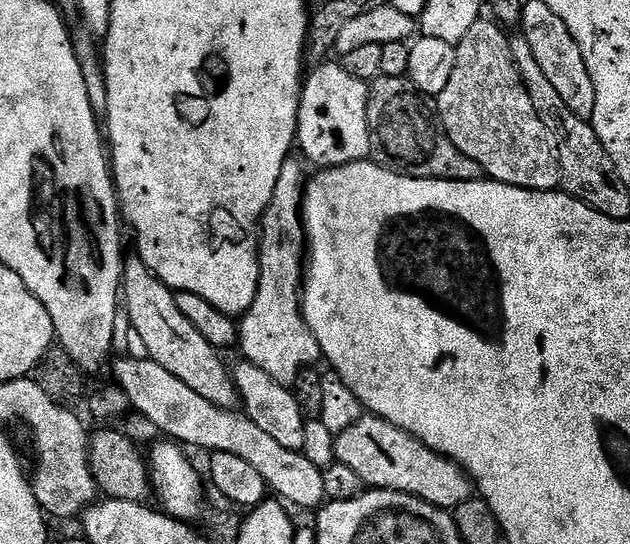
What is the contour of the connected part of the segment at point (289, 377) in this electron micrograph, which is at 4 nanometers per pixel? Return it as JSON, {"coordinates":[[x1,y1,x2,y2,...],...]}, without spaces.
{"coordinates":[[295,160,285,162,282,176,278,176,278,184,274,188,274,196,264,209,258,225,257,292,250,308,238,322,238,350,244,353,241,355,258,368,262,368,266,376,272,376,274,380,278,380,278,384,286,387,291,387,301,371,315,367,316,361,319,363,322,358,318,340,314,332,310,332,302,309,302,283,306,277,306,239,302,221,305,185,306,173,304,174,303,168]]}

